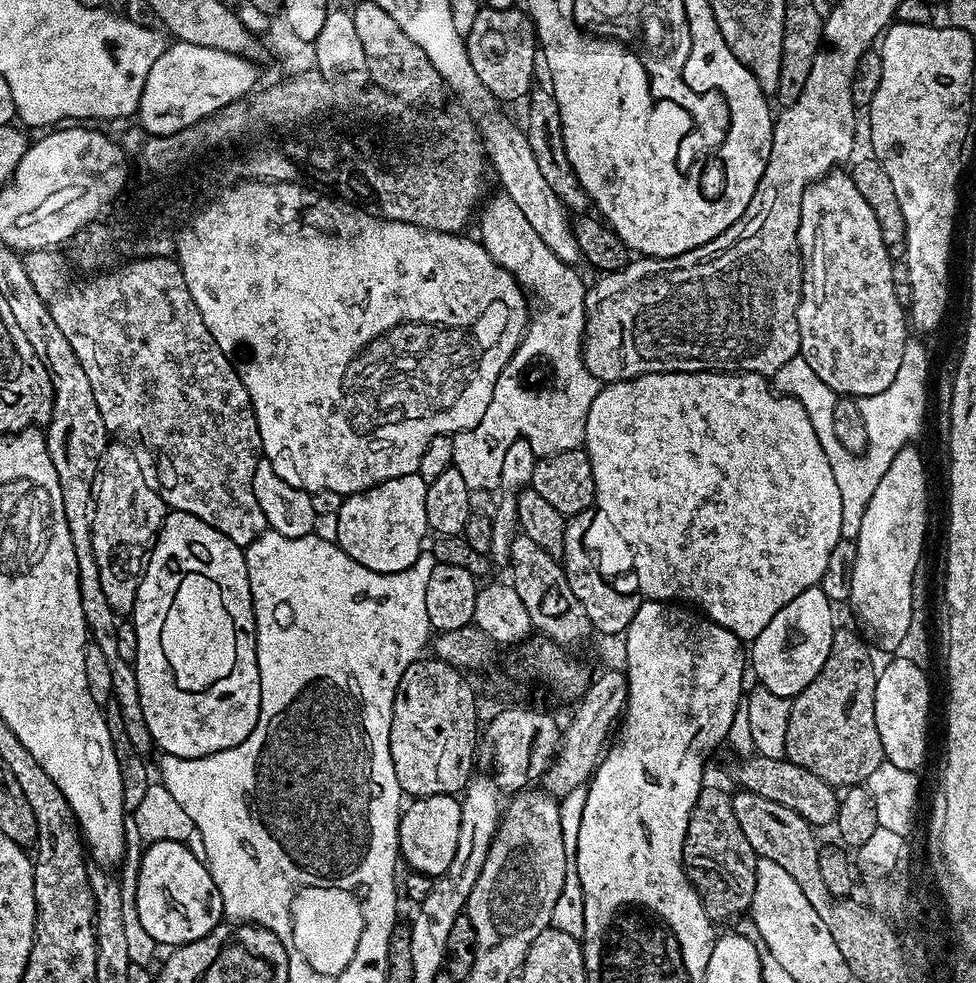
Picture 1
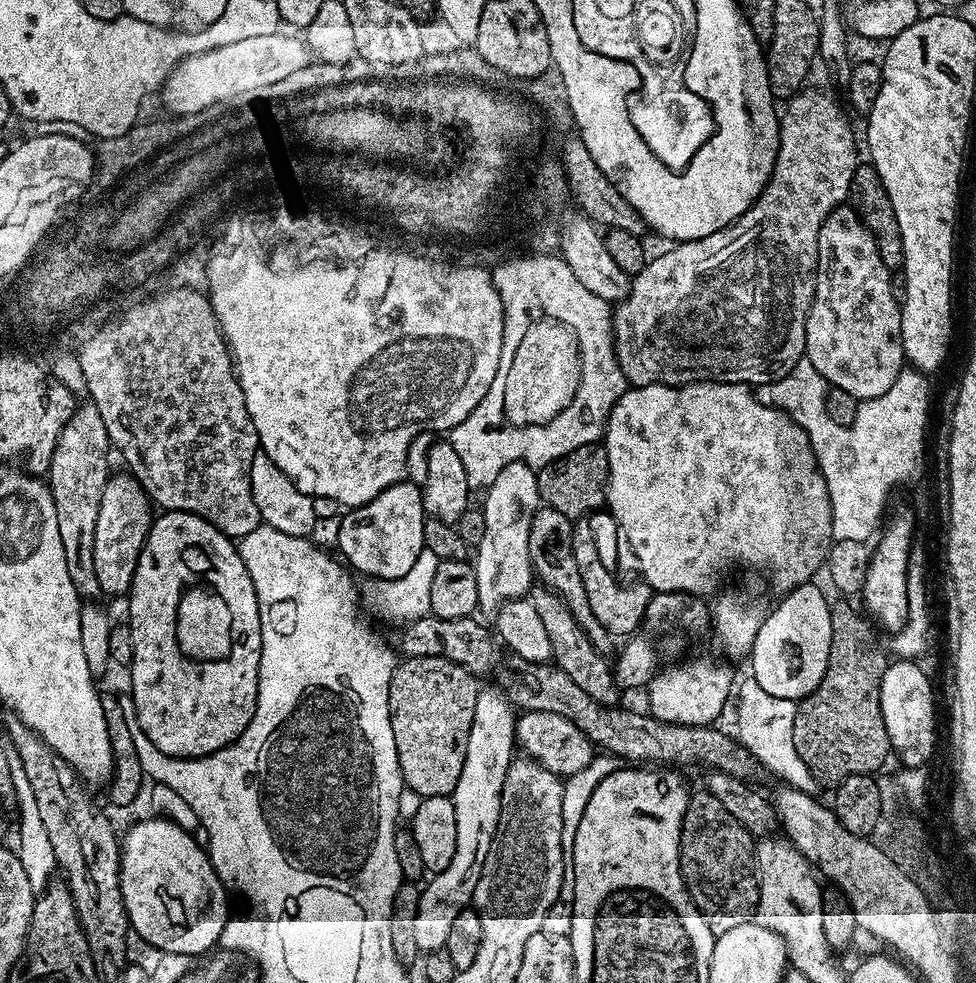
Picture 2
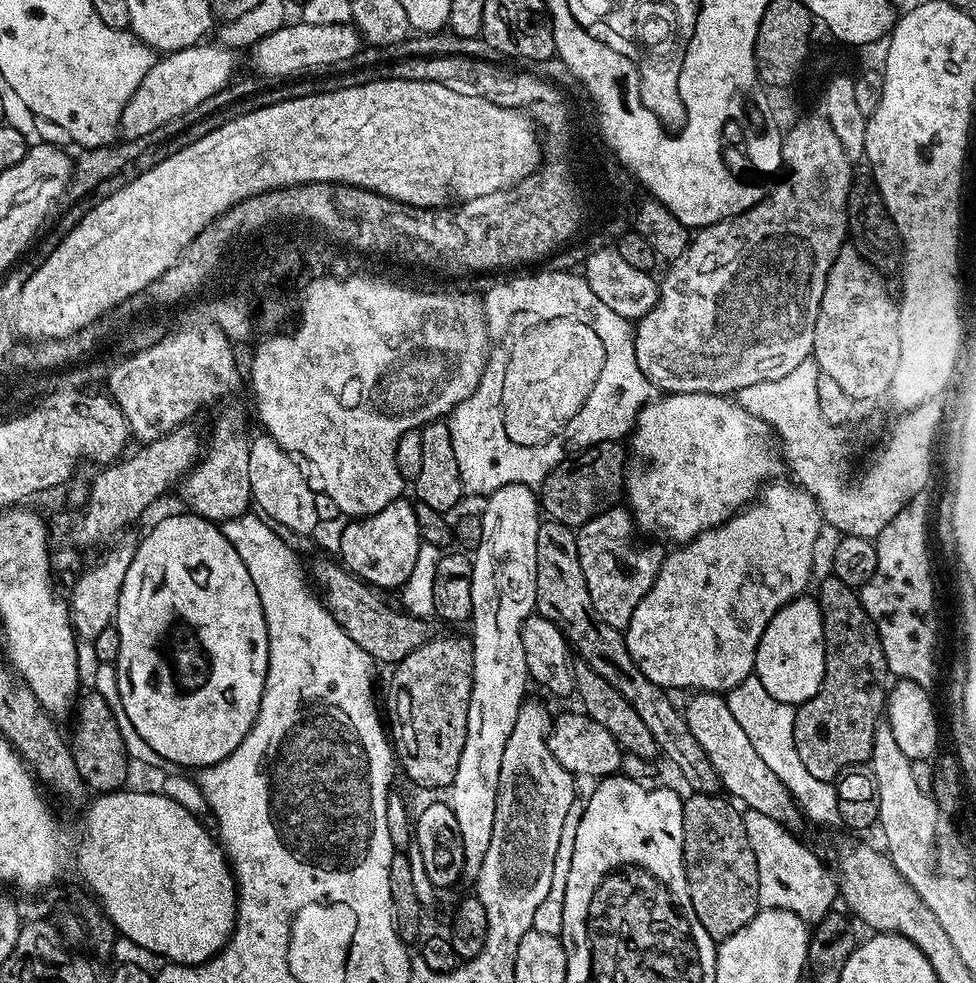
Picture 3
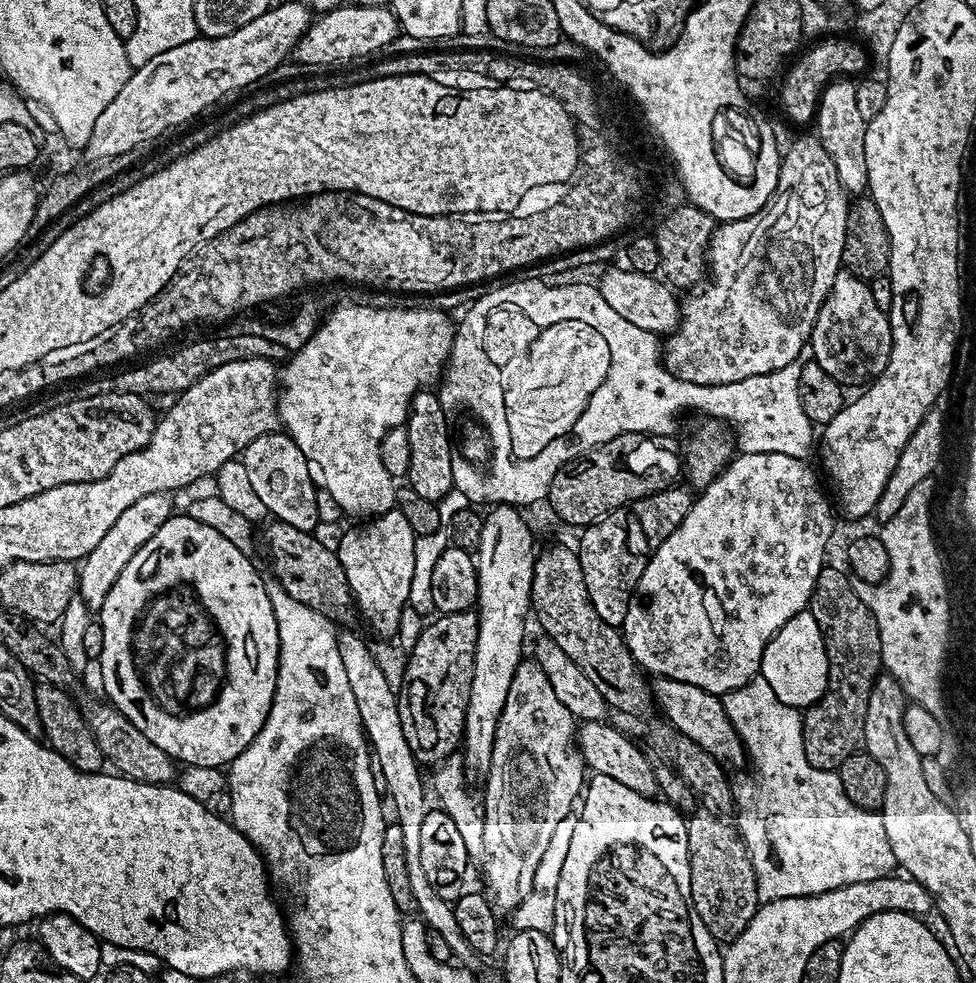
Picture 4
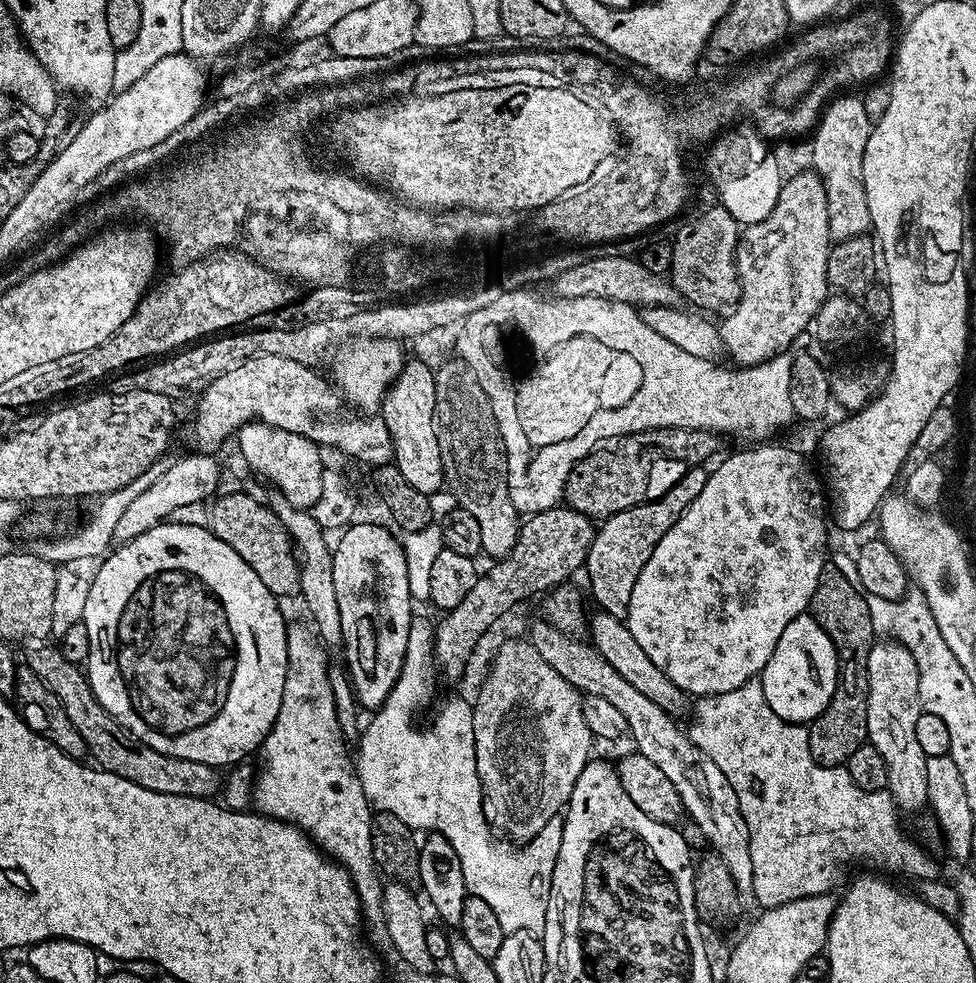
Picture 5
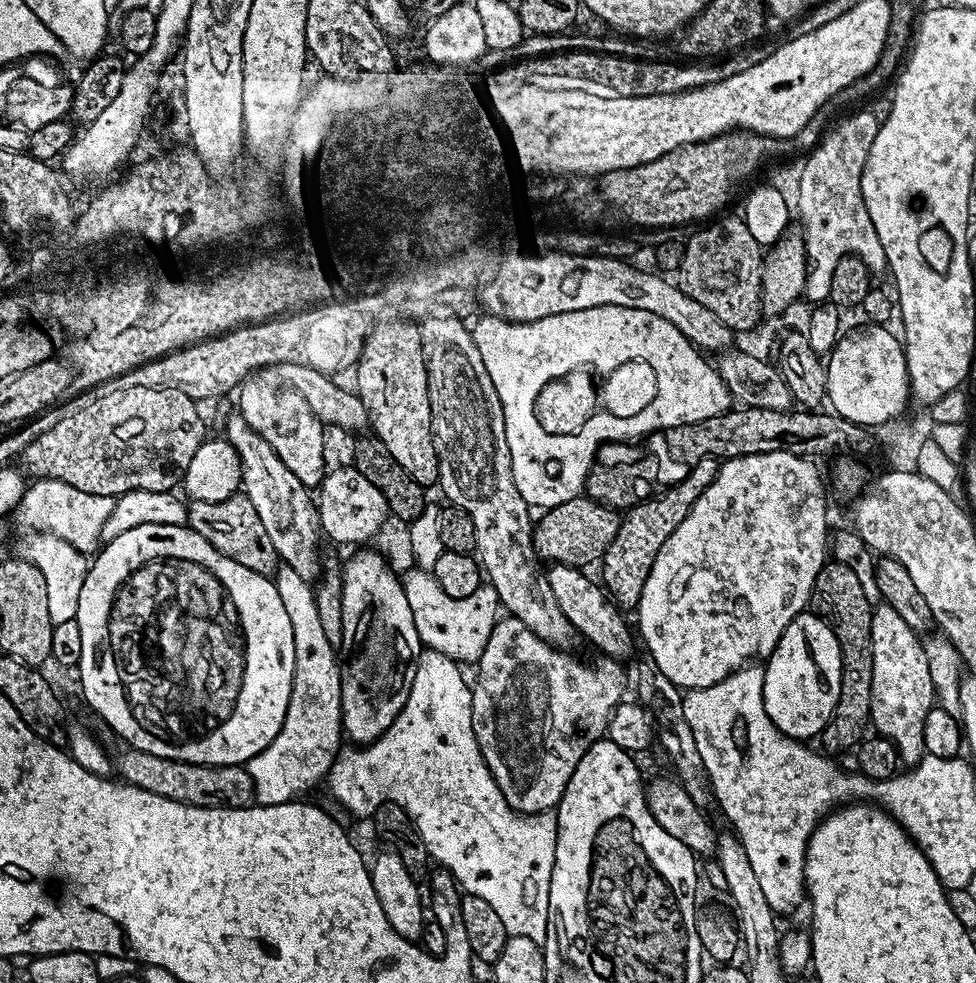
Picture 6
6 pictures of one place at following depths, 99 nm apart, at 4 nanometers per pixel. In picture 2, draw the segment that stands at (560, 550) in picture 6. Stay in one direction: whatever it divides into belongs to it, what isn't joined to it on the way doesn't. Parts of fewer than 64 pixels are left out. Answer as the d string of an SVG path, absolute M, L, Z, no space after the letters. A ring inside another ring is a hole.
M410 656L401 659L392 671L388 691L390 722L394 730L394 746L398 750L400 773L407 791L417 792L417 797L451 797L462 774L462 762L466 762L466 742L470 742L470 726L474 722L474 706L478 691L477 677L462 666L446 658L433 656Z

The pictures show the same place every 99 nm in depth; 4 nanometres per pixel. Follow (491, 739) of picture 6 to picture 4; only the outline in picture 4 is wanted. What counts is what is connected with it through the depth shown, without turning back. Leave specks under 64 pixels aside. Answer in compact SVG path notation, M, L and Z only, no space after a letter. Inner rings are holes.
M528 658L520 663L514 674L514 682L510 684L510 694L506 694L506 706L502 706L502 714L498 718L494 750L486 773L488 781L482 793L483 887L501 913L511 913L526 898L526 894L530 894L534 886L534 874L538 874L538 862L542 862L542 854L546 854L546 846L550 846L550 838L558 822L573 815L574 805L585 787L586 767L574 747L577 743L577 729L576 717L570 714L570 710L566 710L566 706L562 706L562 702L558 702L554 686L550 686L550 678L538 667L535 659Z

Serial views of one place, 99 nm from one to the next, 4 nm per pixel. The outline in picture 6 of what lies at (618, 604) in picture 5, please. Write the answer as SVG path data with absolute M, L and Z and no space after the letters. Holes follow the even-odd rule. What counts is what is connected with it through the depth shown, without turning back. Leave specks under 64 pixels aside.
M717 457L702 458L694 470L682 482L663 489L662 494L655 498L649 498L623 513L618 534L614 534L614 542L606 550L602 567L604 567L603 587L617 605L624 610L635 609L642 598L642 586L646 586L646 578L650 578L650 566L654 566L654 558L658 558L658 550L678 530L678 522L686 518L686 514L692 508L694 502L714 482L714 478L720 473L721 461Z

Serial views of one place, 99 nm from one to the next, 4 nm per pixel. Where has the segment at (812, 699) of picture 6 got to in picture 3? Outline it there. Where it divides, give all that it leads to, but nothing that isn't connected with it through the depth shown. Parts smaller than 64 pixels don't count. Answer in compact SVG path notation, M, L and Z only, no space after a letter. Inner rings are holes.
M811 595L791 600L770 618L756 651L754 675L778 698L793 706L805 704L818 694L824 677L824 631L820 621L820 605Z

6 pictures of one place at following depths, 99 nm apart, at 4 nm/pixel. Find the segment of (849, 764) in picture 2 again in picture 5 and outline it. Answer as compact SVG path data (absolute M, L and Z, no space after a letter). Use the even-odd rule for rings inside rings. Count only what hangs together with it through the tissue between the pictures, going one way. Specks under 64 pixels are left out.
M832 562L825 563L812 595L810 614L826 630L834 642L840 674L836 689L822 714L807 725L810 754L827 768L847 765L850 754L868 739L866 730L866 698L868 697L868 659L878 634L870 622L868 596L858 587L857 581Z

